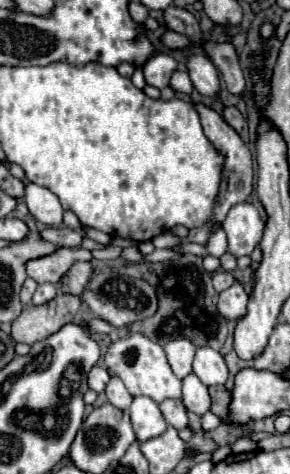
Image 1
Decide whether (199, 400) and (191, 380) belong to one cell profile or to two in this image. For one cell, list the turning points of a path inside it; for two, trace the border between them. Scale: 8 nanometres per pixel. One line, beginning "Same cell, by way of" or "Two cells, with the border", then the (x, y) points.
Same cell, by way of (195, 401)

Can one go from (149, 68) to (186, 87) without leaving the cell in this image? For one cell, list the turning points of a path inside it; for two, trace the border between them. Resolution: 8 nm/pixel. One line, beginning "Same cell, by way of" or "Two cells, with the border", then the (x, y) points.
Two cells, with the border (169, 86), (170, 79), (172, 78), (172, 73), (175, 73), (177, 70), (181, 70), (183, 68)

